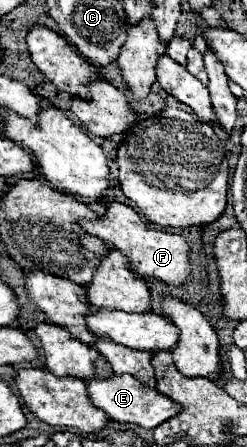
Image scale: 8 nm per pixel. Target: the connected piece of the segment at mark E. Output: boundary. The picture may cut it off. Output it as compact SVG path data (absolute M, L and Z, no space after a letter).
M113 376L109 380L97 380L97 378L93 378L93 380L87 382L87 388L89 388L91 402L97 408L105 410L111 420L115 420L115 422L127 422L127 424L137 424L141 428L155 428L155 426L163 424L165 420L177 416L183 410L181 404L173 402L169 396L163 396L157 390L151 390L151 388L143 386L133 376Z

